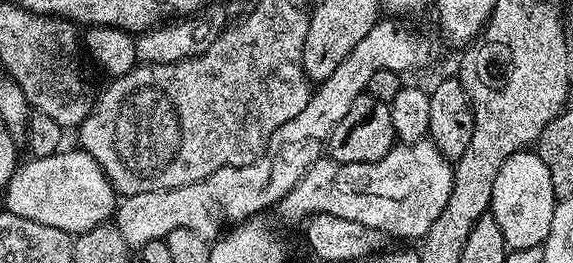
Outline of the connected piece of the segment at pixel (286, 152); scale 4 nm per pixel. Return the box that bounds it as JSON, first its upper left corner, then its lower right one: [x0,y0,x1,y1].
[114,19,431,247]

